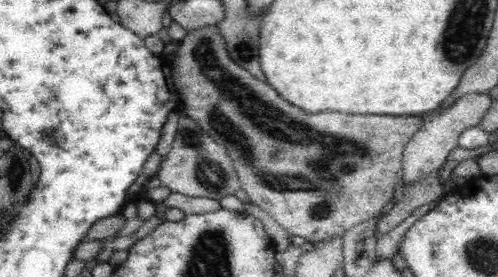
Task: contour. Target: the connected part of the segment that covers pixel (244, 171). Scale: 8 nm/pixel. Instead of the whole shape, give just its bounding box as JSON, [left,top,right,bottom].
[172,25,425,242]

